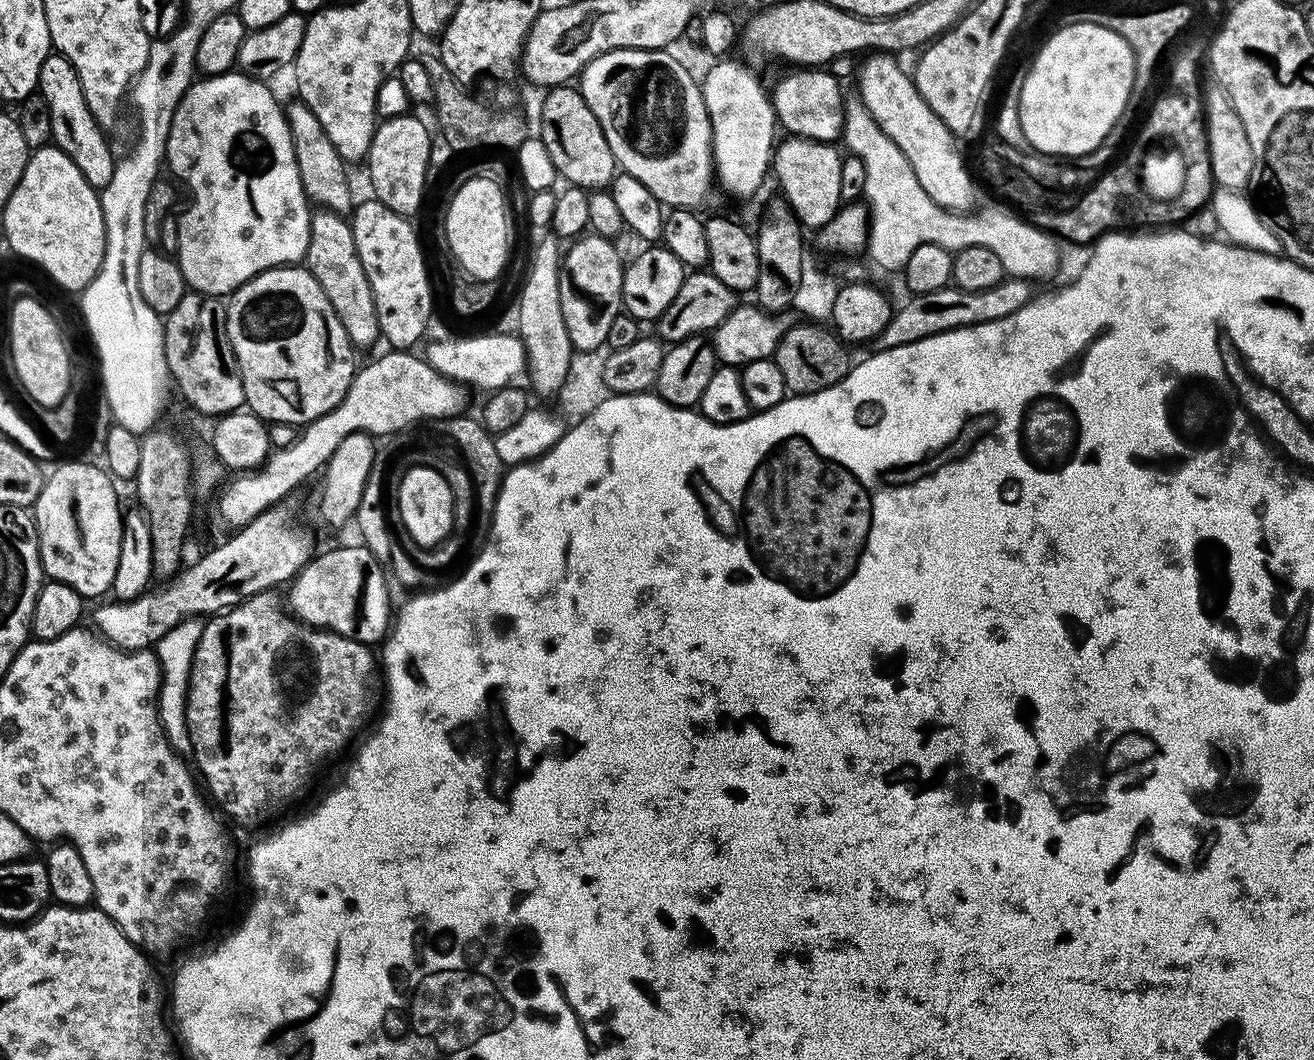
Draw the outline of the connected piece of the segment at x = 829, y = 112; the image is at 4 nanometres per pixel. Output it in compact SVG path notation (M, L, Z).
M796 68L788 72L772 89L773 108L779 125L796 138L835 143L843 135L844 128L846 98L842 96L841 81L822 68Z

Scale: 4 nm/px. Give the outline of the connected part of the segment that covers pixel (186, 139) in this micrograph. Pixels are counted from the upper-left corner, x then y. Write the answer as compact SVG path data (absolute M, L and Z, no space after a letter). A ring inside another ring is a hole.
M239 70L223 72L220 76L197 79L181 98L170 126L166 153L167 167L172 167L173 174L178 179L185 180L189 190L192 191L192 205L185 210L184 216L179 217L180 233L176 247L178 263L189 289L194 292L203 292L206 296L227 297L237 288L242 287L247 280L255 278L258 273L271 268L299 265L308 255L310 222L312 221L310 201L302 190L302 178L298 174L298 162L294 158L294 142L290 138L290 126L284 117L284 108L276 101L275 94L264 84L267 83L263 79L245 76Z

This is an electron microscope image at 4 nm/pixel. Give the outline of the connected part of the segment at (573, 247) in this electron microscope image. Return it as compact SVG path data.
M584 234L573 239L563 253L560 273L562 318L576 352L598 350L598 346L607 344L614 318L622 315L622 278L626 264L623 259L620 261L620 252L614 245L604 236Z

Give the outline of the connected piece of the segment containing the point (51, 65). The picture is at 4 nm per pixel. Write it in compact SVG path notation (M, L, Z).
M49 54L46 62L42 62L39 95L46 98L46 106L50 106L50 122L52 123L52 140L55 147L62 149L82 170L82 178L90 182L97 190L110 186L110 178L114 178L117 157L112 156L112 148L108 145L105 129L98 126L94 114L90 114L90 106L86 106L86 98L82 98L82 86L78 82L78 74L74 74L74 66L65 56Z

